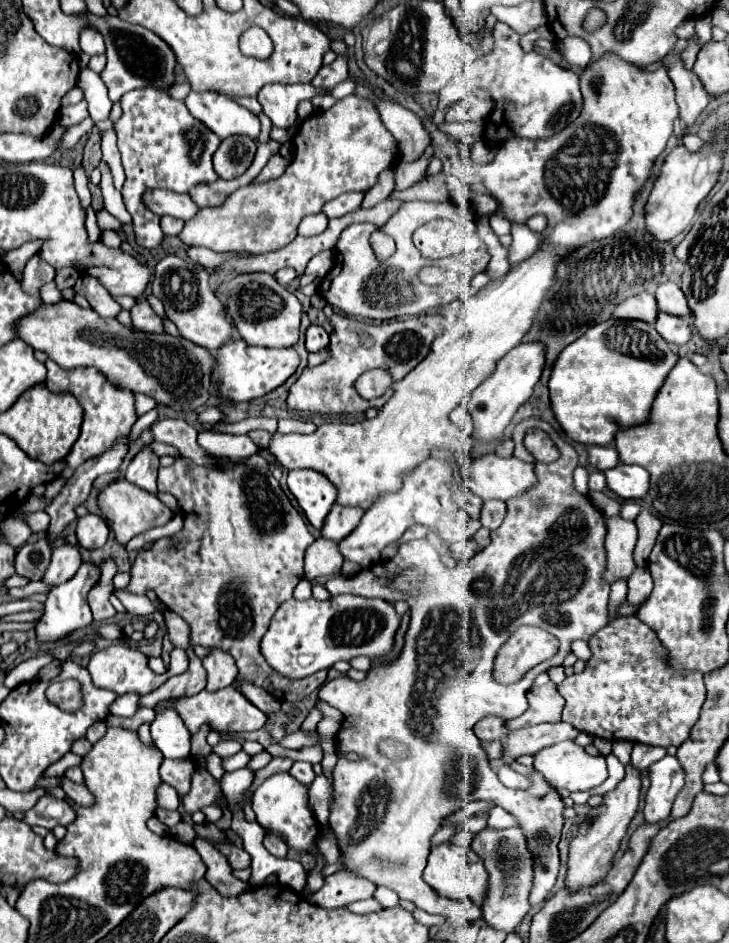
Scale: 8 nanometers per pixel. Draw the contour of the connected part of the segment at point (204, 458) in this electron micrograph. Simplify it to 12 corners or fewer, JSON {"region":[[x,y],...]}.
{"region":[[184,419],[156,421],[154,441],[178,447],[200,465],[222,463],[196,445],[198,431]]}

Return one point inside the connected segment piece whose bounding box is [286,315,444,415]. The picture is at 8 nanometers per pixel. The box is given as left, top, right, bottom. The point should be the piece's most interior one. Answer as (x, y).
(328, 389)

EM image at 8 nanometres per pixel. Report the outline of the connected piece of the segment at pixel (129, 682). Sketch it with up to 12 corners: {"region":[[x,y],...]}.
{"region":[[110,645],[86,669],[96,687],[146,695],[168,679],[146,655]]}

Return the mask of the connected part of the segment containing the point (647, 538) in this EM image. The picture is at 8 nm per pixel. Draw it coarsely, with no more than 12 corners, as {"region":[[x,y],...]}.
{"region":[[642,509],[634,519],[638,543],[634,547],[634,563],[646,567],[660,517]]}

